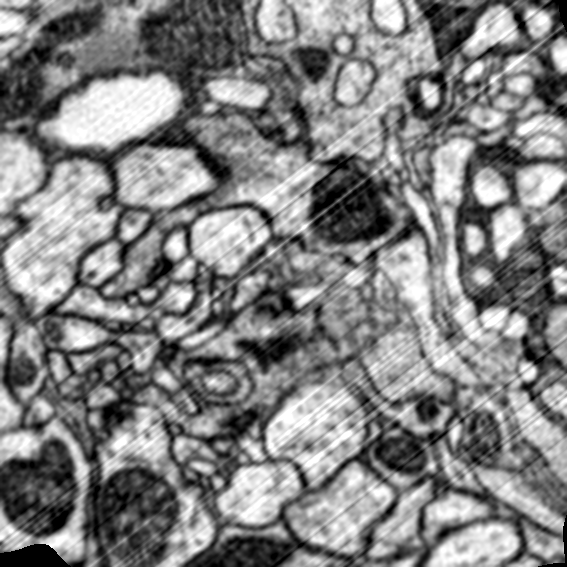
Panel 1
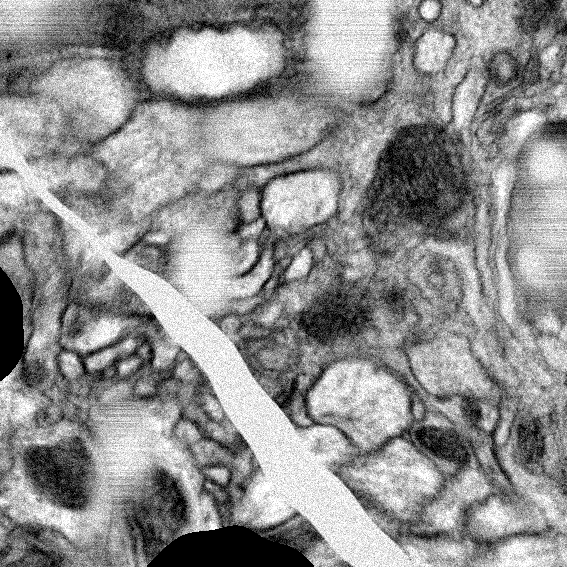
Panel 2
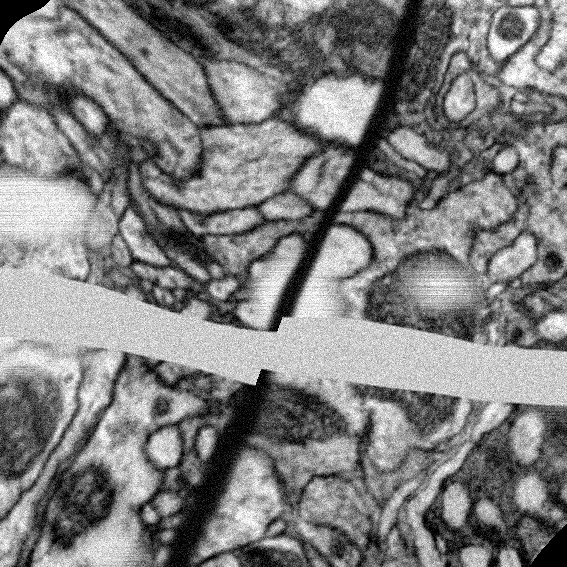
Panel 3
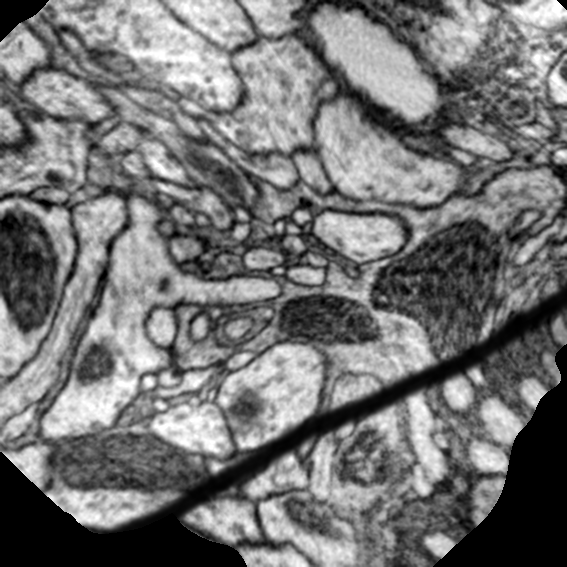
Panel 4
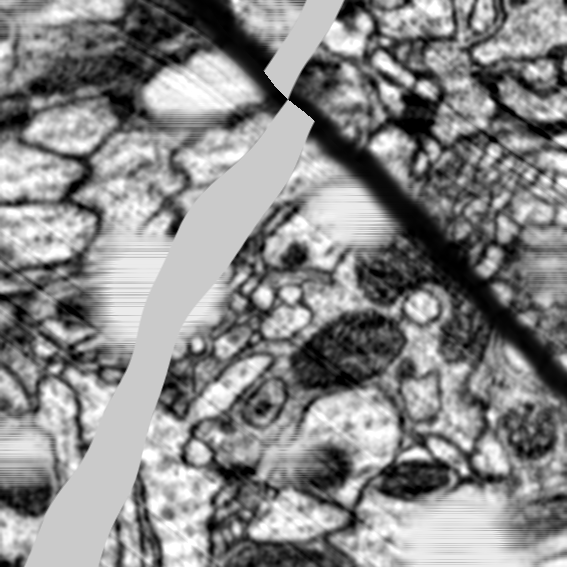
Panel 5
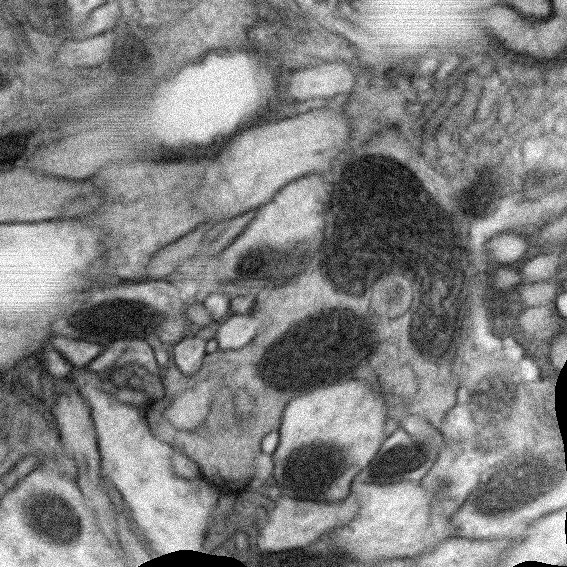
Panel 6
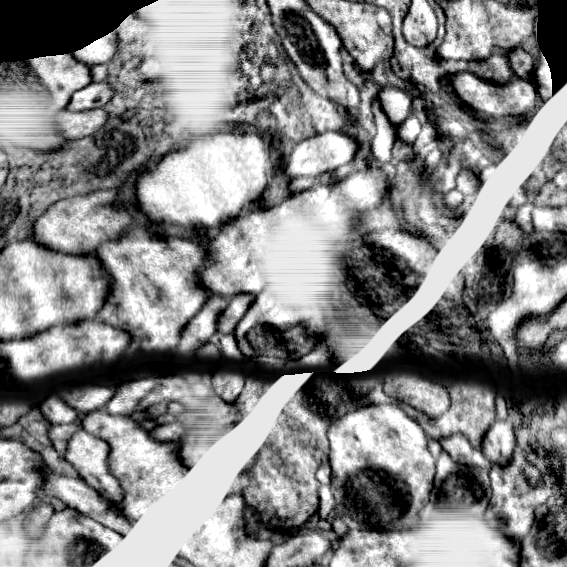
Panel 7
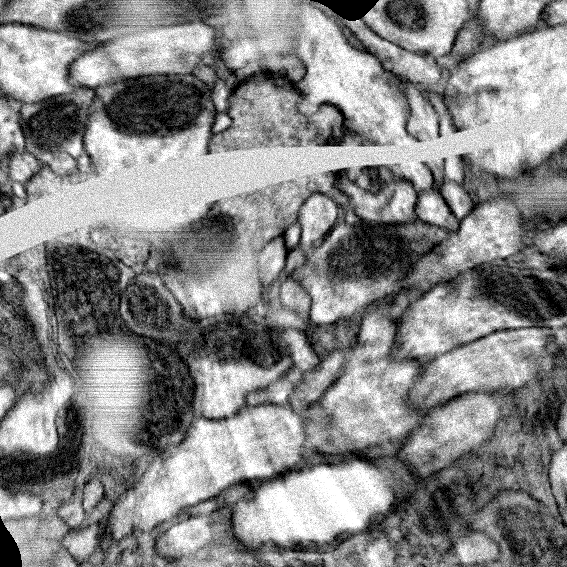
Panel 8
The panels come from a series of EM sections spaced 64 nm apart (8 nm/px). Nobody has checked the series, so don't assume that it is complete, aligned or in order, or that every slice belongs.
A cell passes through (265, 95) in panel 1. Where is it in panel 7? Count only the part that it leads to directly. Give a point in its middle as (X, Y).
(320, 154)

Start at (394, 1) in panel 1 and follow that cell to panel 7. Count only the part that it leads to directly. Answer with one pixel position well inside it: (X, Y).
(396, 104)

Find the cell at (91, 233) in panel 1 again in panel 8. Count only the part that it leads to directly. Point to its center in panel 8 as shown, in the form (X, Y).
(364, 415)

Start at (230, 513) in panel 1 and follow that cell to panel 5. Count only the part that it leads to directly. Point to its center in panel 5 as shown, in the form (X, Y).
(291, 517)

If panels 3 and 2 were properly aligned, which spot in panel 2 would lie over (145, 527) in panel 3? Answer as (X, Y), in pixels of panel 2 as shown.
(217, 501)

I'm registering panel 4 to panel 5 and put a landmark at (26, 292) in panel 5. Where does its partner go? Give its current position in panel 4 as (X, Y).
(154, 113)

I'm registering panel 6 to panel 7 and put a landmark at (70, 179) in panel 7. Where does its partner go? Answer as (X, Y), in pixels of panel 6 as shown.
(85, 113)

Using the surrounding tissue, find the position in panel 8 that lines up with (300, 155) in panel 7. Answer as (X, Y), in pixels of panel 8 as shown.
(218, 527)

